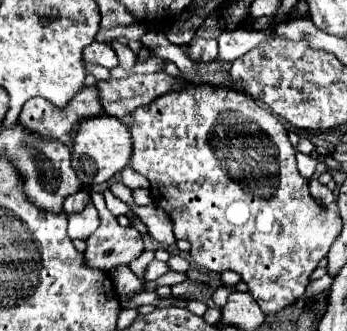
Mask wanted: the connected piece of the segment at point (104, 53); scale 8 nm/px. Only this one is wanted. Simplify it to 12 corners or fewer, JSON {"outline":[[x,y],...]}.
{"outline":[[111,42],[87,46],[87,62],[105,68],[117,66]]}

